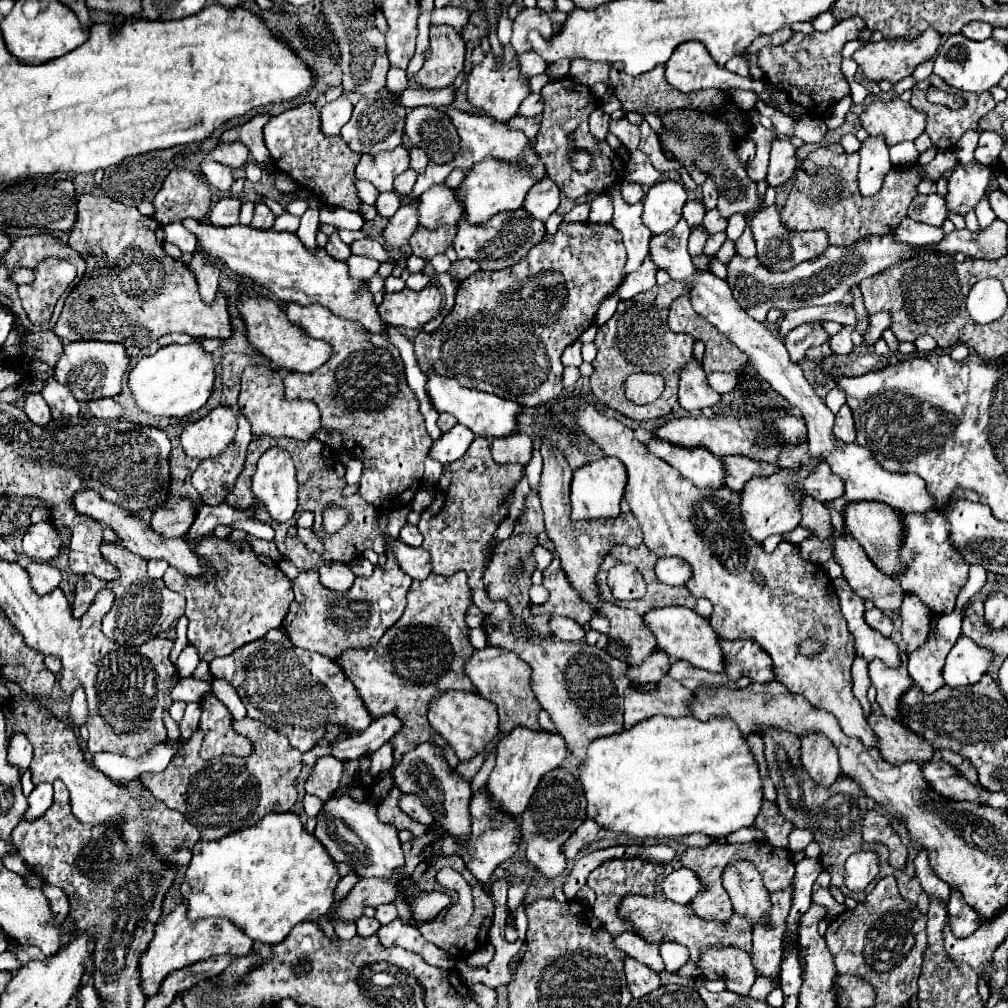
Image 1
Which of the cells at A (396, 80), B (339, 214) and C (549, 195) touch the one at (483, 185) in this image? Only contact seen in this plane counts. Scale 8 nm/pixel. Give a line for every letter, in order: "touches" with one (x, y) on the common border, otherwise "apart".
A: apart
B: apart
C: touches (531, 189)

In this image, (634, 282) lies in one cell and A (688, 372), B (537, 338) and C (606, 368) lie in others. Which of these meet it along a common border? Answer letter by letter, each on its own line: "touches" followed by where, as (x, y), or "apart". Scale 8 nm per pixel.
A: apart
B: touches (620, 283)
C: touches (638, 293)

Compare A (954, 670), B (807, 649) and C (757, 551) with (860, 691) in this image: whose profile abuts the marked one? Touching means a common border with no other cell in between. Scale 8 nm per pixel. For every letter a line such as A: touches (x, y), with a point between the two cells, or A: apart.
A: apart
B: apart
C: touches (852, 689)

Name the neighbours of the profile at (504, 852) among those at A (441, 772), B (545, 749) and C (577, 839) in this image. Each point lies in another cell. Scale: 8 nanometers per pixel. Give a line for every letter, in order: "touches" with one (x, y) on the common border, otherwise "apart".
A: touches (469, 826)
B: touches (497, 809)
C: apart

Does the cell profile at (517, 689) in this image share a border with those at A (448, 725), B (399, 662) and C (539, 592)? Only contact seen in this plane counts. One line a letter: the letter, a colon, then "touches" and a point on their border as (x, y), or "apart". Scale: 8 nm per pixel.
A: touches (496, 708)
B: touches (468, 675)
C: apart

